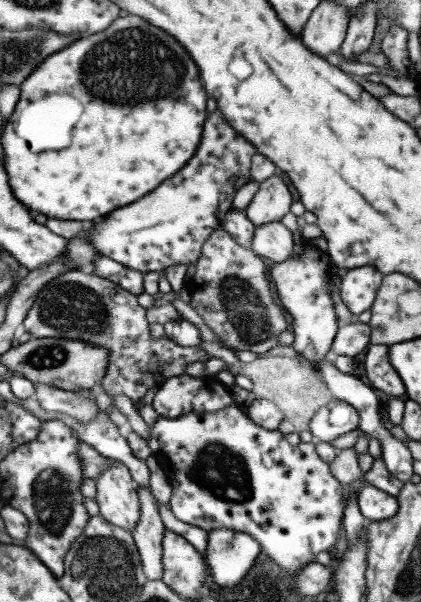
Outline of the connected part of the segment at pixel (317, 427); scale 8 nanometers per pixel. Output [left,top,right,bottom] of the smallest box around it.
[307,399,359,443]

